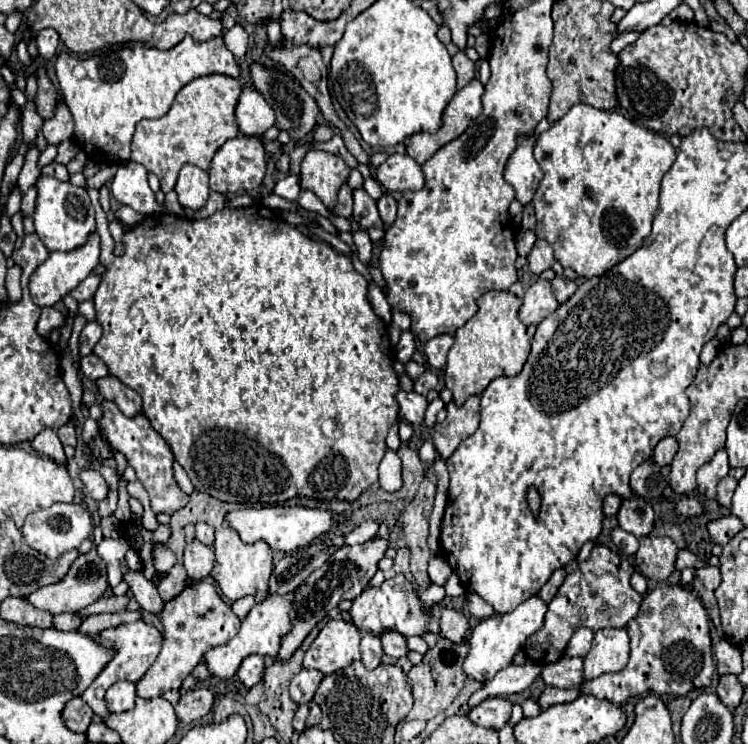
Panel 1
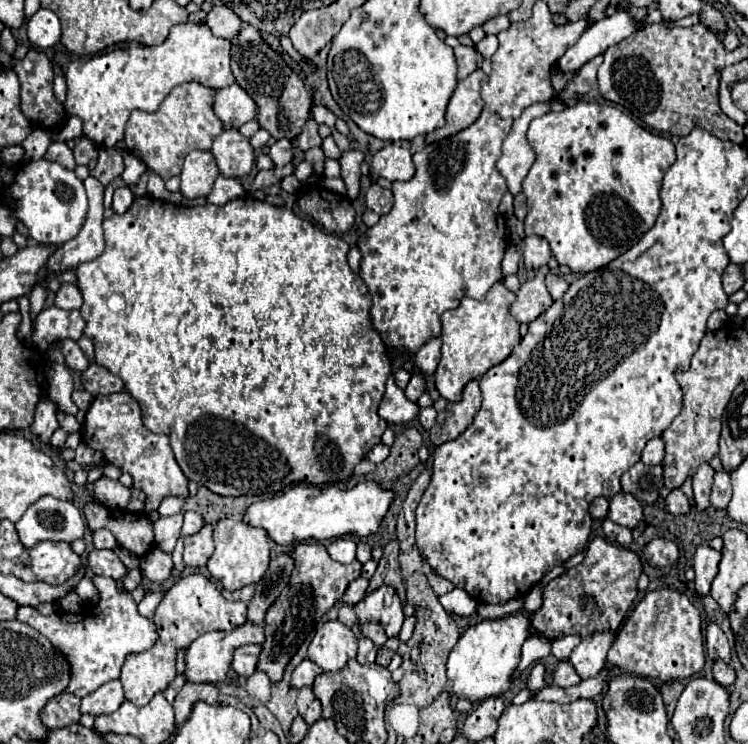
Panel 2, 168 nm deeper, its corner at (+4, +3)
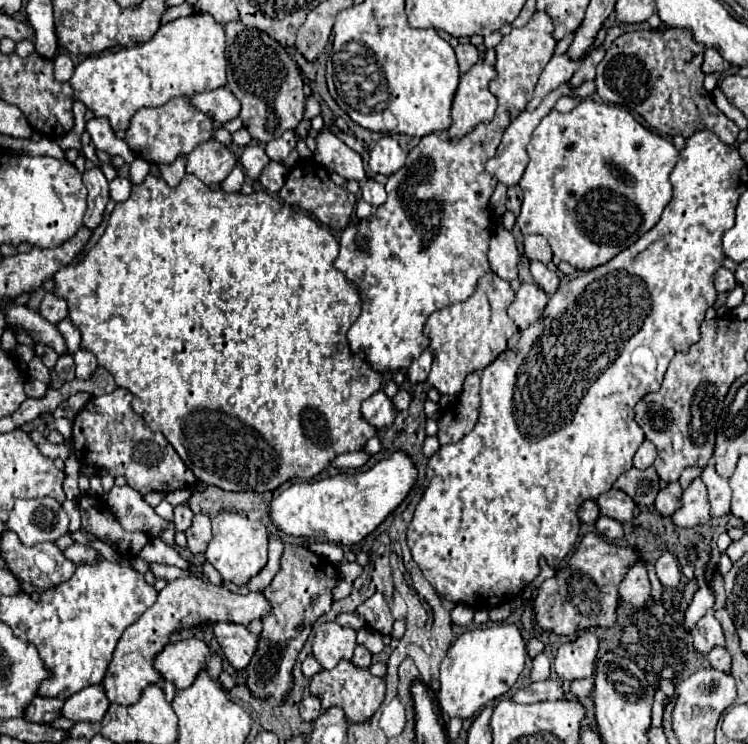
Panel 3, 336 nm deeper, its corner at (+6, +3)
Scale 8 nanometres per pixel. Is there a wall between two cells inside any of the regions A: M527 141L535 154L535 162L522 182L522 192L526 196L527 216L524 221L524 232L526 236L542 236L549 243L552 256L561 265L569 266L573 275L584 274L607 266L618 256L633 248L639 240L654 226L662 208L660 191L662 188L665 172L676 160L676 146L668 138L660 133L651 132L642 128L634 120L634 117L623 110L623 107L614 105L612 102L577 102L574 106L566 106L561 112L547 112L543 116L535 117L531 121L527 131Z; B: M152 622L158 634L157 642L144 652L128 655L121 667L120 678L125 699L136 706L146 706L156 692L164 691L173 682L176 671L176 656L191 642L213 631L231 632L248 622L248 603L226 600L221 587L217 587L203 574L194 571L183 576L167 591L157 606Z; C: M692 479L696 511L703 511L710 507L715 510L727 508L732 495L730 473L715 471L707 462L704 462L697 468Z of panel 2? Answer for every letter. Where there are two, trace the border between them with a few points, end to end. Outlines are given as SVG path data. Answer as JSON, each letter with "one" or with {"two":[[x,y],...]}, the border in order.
{"A":"one","B":"one","C":{"two":[[715,471],[709,495],[710,506]]}}

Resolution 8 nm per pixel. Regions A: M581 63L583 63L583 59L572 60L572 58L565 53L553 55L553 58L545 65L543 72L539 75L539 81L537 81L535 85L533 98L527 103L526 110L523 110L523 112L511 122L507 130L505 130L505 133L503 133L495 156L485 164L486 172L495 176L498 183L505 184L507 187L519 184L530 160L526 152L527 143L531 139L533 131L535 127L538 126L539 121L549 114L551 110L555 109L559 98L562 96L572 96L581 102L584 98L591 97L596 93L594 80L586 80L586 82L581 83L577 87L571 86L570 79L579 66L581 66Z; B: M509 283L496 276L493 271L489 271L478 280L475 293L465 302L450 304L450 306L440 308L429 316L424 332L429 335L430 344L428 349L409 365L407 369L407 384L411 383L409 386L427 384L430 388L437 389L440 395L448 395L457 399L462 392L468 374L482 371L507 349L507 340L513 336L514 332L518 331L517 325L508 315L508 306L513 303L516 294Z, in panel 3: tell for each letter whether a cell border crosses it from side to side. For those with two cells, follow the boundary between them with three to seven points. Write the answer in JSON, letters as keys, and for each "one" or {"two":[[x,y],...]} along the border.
{"A":{"two":[[569,83],[565,82],[557,85],[534,108],[526,109]]},"B":{"two":[[428,348],[432,356],[432,362],[425,383]]}}

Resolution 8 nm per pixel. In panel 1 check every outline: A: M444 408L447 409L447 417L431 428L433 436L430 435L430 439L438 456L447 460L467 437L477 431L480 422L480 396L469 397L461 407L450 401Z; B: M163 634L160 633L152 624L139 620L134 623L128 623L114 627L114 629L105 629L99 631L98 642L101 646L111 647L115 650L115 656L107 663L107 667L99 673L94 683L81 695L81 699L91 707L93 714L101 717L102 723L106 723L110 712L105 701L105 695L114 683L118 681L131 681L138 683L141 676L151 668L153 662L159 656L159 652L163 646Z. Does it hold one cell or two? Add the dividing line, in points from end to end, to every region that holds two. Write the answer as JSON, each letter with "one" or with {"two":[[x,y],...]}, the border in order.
{"A":"one","B":"one"}

